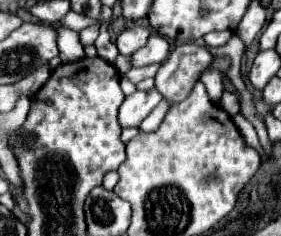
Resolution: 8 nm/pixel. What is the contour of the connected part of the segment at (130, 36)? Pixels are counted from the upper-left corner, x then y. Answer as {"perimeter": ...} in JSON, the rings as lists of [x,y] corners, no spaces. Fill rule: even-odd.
{"perimeter":[[[134,25],[130,29],[124,29],[118,39],[116,39],[116,47],[120,51],[120,55],[132,55],[136,49],[144,47],[146,41],[150,37],[150,31],[142,25]]]}

